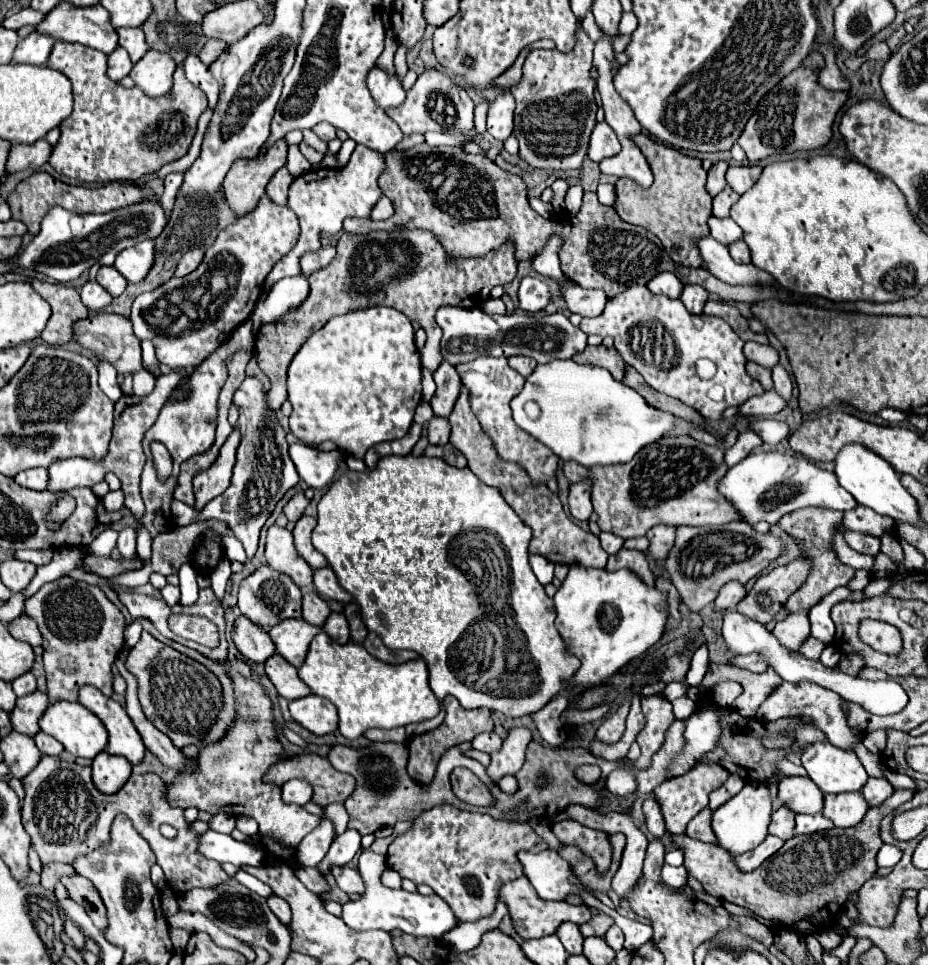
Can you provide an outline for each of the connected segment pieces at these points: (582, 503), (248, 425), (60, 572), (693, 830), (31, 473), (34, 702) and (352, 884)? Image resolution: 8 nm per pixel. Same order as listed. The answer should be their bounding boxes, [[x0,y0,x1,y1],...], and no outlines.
[[569,482,593,520],[173,376,299,558],[23,548,81,600],[687,808,717,844],[15,468,49,490],[11,690,49,736],[329,866,361,892]]

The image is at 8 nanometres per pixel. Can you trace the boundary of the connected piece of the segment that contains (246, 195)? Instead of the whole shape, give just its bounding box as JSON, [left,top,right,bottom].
[223,140,287,216]

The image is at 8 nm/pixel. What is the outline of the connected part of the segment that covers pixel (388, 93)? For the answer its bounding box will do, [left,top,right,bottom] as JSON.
[367,66,405,108]

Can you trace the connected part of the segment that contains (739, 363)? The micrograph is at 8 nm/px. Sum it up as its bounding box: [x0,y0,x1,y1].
[579,284,763,420]

